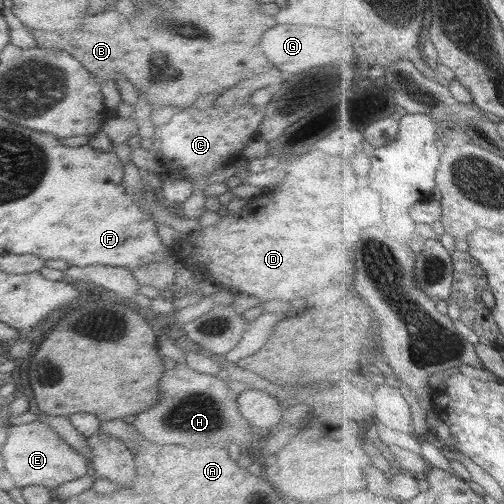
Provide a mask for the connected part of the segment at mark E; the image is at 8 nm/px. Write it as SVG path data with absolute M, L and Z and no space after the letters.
M40 420L9 426L7 437L1 445L4 470L14 482L14 486L43 486L51 492L69 480L81 478L90 473L89 457L71 448L48 426Z

